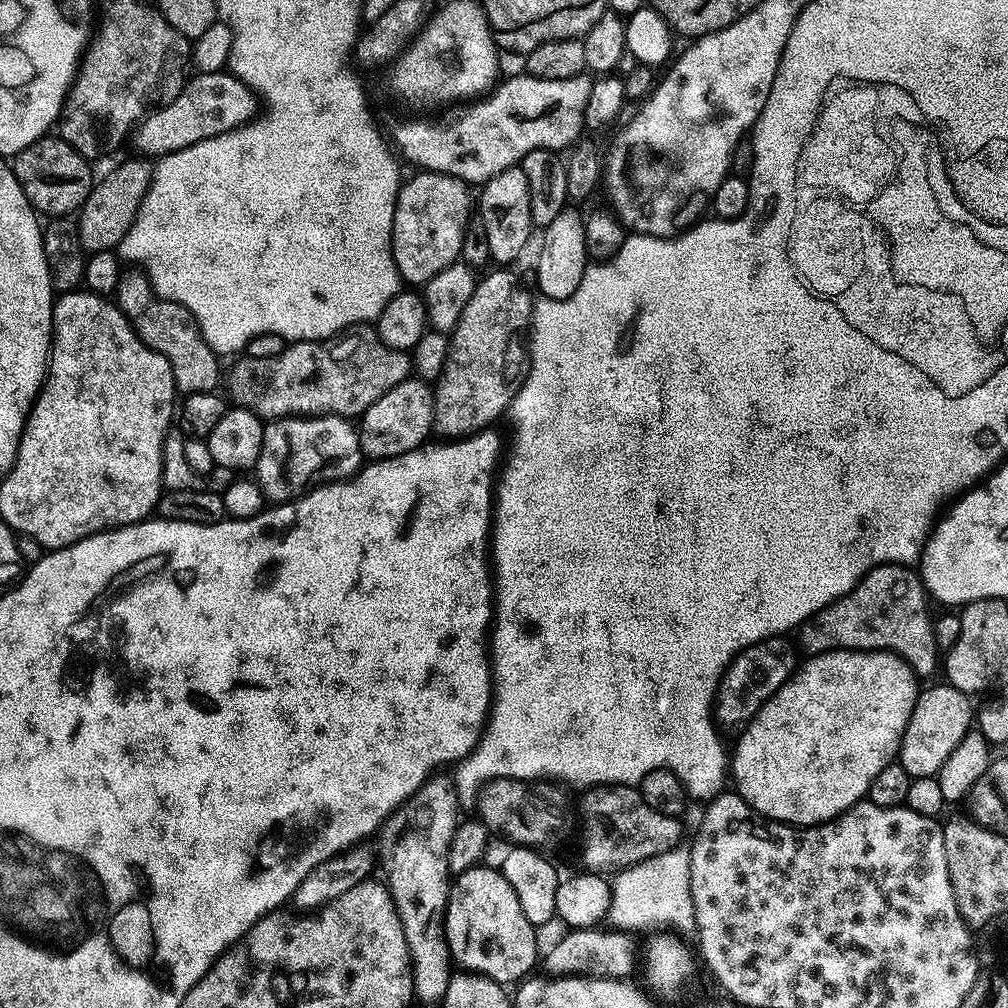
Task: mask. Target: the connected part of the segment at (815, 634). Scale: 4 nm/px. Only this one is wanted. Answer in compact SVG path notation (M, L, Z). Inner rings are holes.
M879 564L871 568L842 598L813 614L798 629L805 653L836 652L845 648L851 652L893 652L915 670L917 677L932 676L942 664L942 649L936 640L934 612L928 609L930 597L921 573L906 564Z

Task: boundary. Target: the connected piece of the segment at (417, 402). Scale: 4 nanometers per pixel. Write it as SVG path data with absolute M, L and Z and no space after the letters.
M419 378L403 380L398 382L398 386L394 386L394 390L386 390L386 394L382 394L382 398L378 398L378 402L374 402L374 406L367 408L364 415L359 417L360 451L369 461L385 460L398 454L413 452L431 437L428 435L433 435L435 422L436 393L433 385Z

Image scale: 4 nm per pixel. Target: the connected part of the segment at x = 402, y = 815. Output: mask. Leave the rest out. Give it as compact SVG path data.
M444 774L426 780L423 787L385 821L378 833L381 844L378 856L388 875L386 887L400 916L408 952L412 955L412 990L415 997L426 1004L443 1001L446 986L454 975L444 937L444 911L448 908L450 891L448 847L452 844L462 809L456 800L453 781L440 775Z

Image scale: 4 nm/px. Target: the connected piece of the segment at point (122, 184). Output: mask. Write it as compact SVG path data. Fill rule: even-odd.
M135 155L129 160L122 161L117 168L110 169L101 180L99 177L81 203L76 221L79 240L87 253L119 249L122 238L126 238L138 214L138 206L142 206L142 198L146 198L146 190L152 181L154 164L151 159L143 155Z

